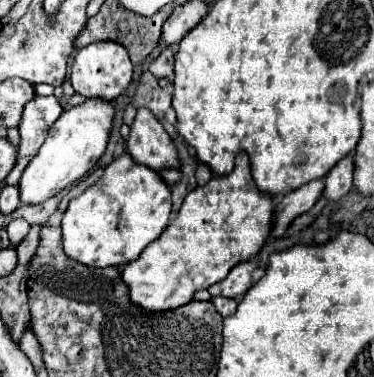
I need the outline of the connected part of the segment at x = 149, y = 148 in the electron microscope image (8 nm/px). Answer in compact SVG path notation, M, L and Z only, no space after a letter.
M138 108L136 112L136 118L130 126L130 136L126 140L126 150L134 162L156 172L164 168L180 168L178 152L170 136L146 108Z

